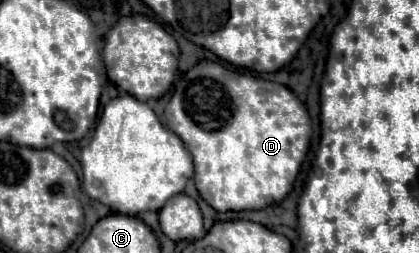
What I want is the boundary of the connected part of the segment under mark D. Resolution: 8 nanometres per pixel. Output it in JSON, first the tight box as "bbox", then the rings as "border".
{"bbox":[165,61,311,211],"border":[[[201,61],[197,63],[193,69],[189,69],[183,79],[179,81],[169,105],[165,107],[165,123],[171,131],[175,131],[175,135],[179,135],[187,147],[187,151],[191,153],[193,157],[193,163],[195,163],[195,175],[193,175],[193,181],[195,181],[195,187],[199,191],[199,195],[215,209],[215,211],[255,211],[255,209],[265,209],[273,203],[281,203],[295,179],[297,179],[297,173],[301,169],[301,163],[307,155],[307,149],[309,149],[309,139],[311,139],[311,119],[309,119],[309,113],[305,109],[305,105],[293,95],[293,91],[289,91],[285,85],[279,85],[279,83],[271,83],[271,81],[265,81],[265,79],[257,79],[257,77],[249,77],[249,75],[239,75],[237,71],[229,71],[227,67],[219,65],[219,63],[213,63],[213,61]]]}

